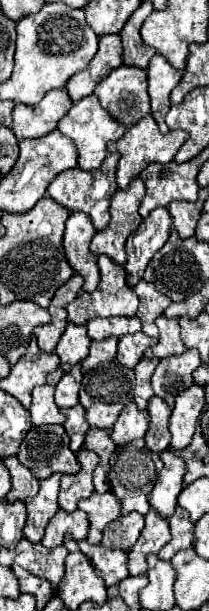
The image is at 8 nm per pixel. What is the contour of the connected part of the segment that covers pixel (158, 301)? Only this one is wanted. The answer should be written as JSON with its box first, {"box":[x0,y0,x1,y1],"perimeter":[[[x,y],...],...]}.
{"box":[134,280,172,338],"perimeter":[[[140,280],[136,284],[134,292],[138,294],[138,300],[140,300],[136,318],[140,318],[140,322],[142,322],[142,332],[146,336],[158,338],[158,328],[156,328],[154,320],[172,304],[172,300],[162,296],[160,292],[156,292],[156,288],[144,280]]]}

